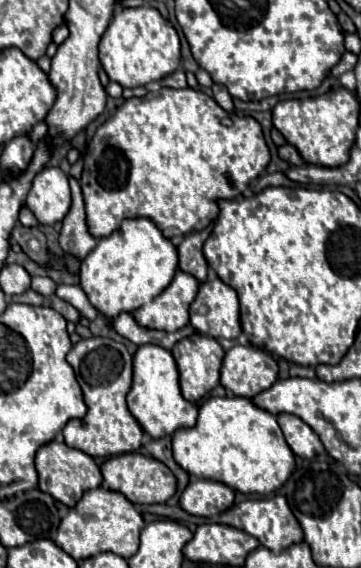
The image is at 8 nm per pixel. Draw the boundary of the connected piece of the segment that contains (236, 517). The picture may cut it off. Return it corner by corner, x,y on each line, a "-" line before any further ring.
273,495
273,497
265,497
265,499
245,499
237,505
229,507
221,515
211,517
209,521
243,529
249,535
253,535
255,539
259,539
259,543
271,551
281,551
283,547
289,547
291,543
303,541
303,529
301,529
299,521
295,519
295,515
291,513
287,499
283,495

